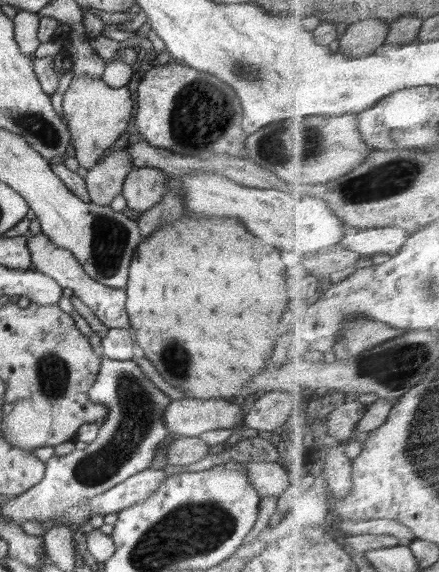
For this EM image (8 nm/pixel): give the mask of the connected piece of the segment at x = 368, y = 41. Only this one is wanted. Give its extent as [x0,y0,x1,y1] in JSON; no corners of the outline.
[336,18,390,58]

